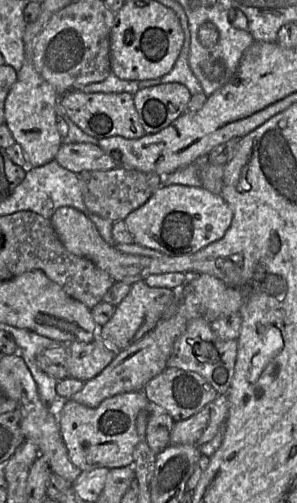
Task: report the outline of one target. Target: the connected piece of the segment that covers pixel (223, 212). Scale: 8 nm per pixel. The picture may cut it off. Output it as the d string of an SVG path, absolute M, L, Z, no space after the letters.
M158 186L151 197L124 220L134 242L169 256L195 253L223 238L233 219L233 211L219 194L204 187Z

